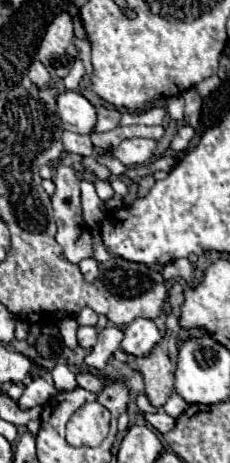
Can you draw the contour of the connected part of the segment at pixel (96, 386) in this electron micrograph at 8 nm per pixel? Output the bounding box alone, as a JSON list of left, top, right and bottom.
[75,372,105,394]

